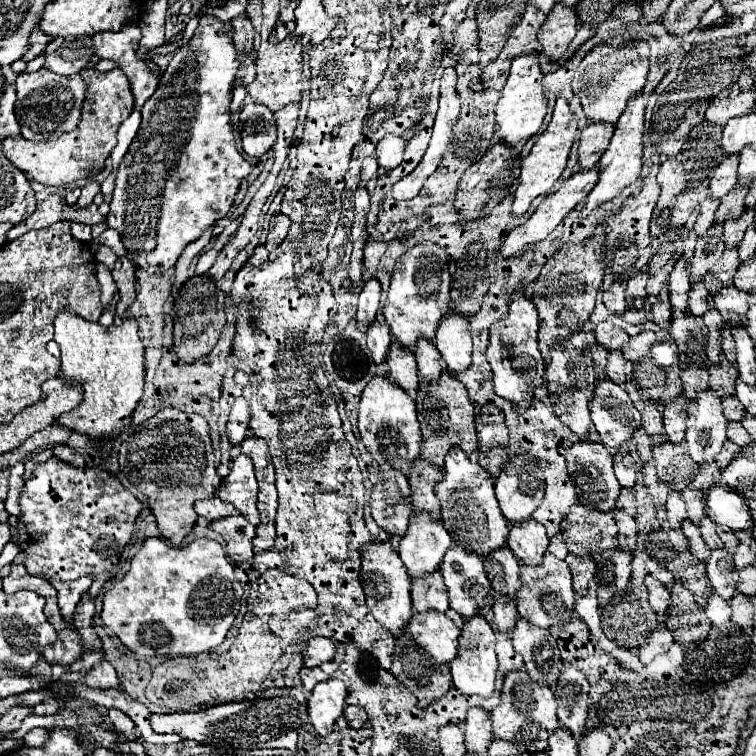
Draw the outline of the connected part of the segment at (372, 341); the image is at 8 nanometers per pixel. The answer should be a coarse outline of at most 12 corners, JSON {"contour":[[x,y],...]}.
{"contour":[[373,324],[367,330],[367,346],[375,364],[387,360],[391,346],[389,328]]}

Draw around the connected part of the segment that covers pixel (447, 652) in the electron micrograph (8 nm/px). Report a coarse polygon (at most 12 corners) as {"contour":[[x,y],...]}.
{"contour":[[435,610],[413,614],[407,630],[433,656],[455,660],[459,628]]}

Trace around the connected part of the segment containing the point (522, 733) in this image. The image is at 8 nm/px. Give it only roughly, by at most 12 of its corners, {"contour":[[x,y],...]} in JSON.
{"contour":[[527,672],[507,674],[493,734],[547,752],[557,702]]}

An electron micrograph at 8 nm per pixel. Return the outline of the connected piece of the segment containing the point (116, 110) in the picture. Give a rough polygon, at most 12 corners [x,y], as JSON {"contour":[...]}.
{"contour":[[81,70],[81,124],[49,142],[3,140],[29,180],[99,174],[133,112],[127,76]]}

